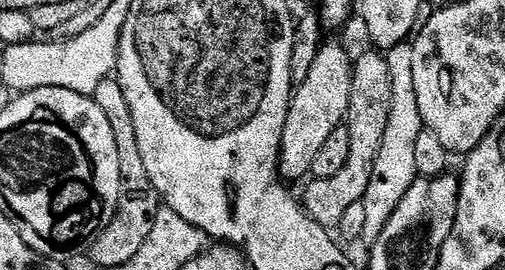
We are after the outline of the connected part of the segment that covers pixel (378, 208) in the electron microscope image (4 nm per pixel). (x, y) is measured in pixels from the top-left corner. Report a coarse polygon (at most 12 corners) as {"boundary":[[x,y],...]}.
{"boundary":[[387,50],[392,91],[382,145],[360,201],[378,236],[417,180],[424,131],[411,50]]}

